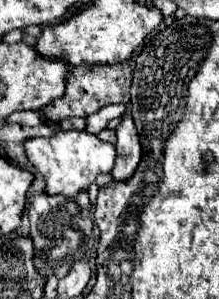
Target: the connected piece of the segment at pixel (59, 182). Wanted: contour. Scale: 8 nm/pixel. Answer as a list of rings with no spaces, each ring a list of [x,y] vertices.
[[[64,131],[64,133],[56,133],[50,139],[34,137],[26,141],[24,149],[26,149],[28,161],[46,179],[48,195],[76,197],[82,189],[88,189],[98,175],[110,173],[116,161],[116,147],[112,143],[100,141],[96,135],[88,131]]]

